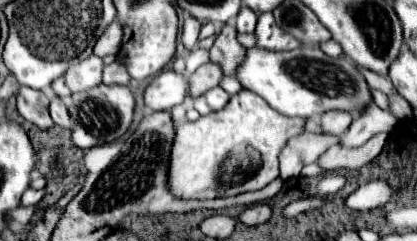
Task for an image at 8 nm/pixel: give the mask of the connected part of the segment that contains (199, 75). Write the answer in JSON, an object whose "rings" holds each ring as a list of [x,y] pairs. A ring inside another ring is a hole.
{"rings":[[[208,63],[208,65],[198,67],[198,69],[188,77],[188,81],[190,81],[190,97],[192,97],[192,99],[200,97],[200,95],[206,93],[208,89],[216,87],[216,85],[220,83],[220,79],[222,79],[222,69],[220,69],[218,65]]]}

